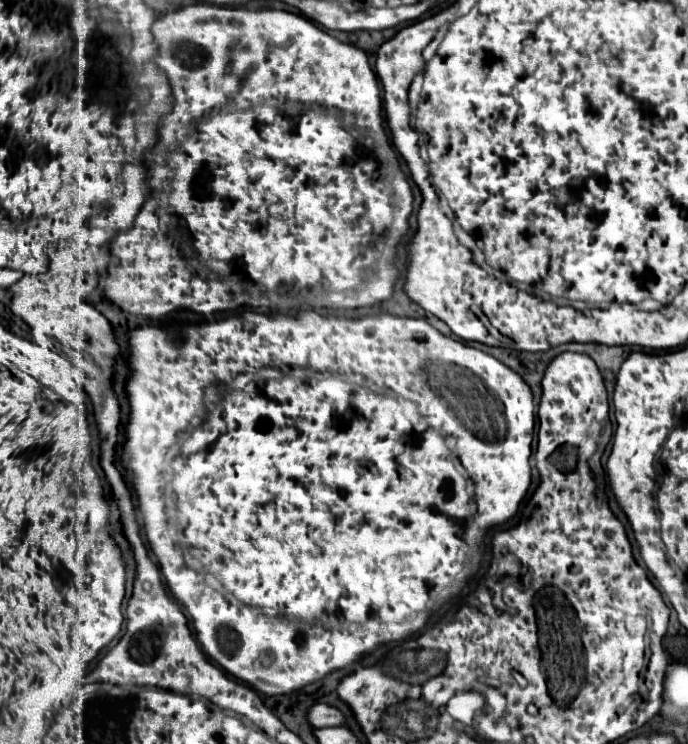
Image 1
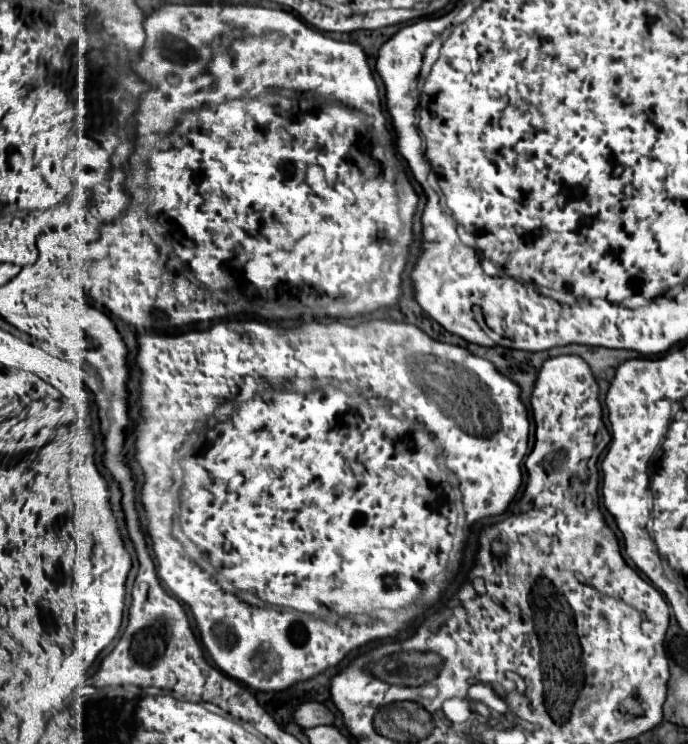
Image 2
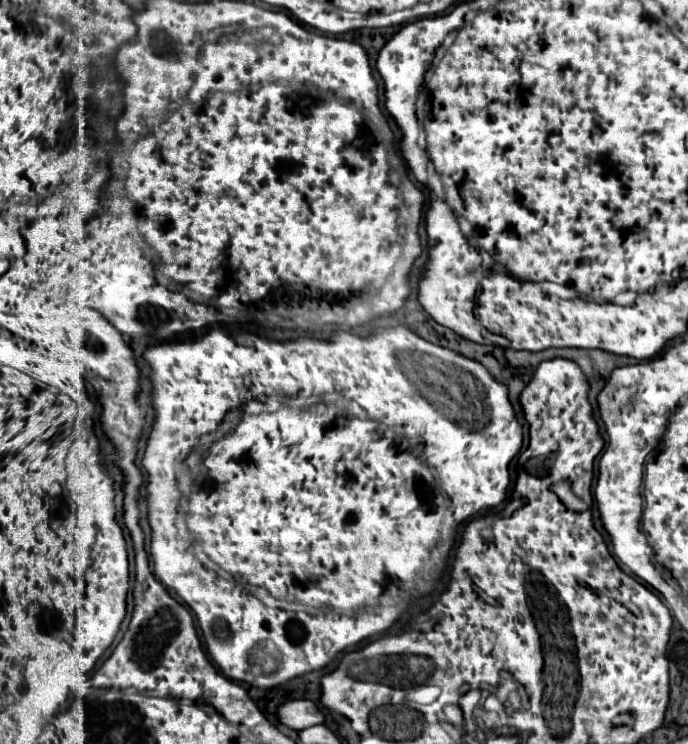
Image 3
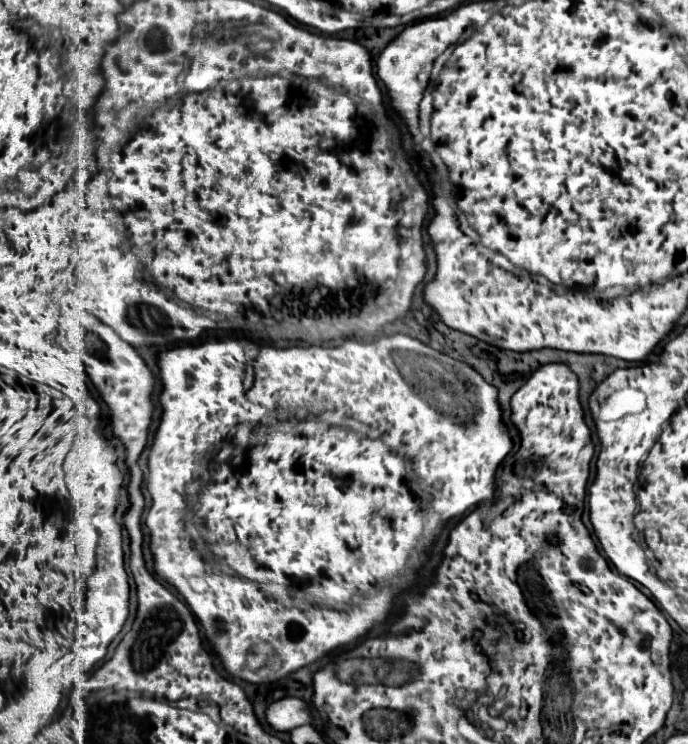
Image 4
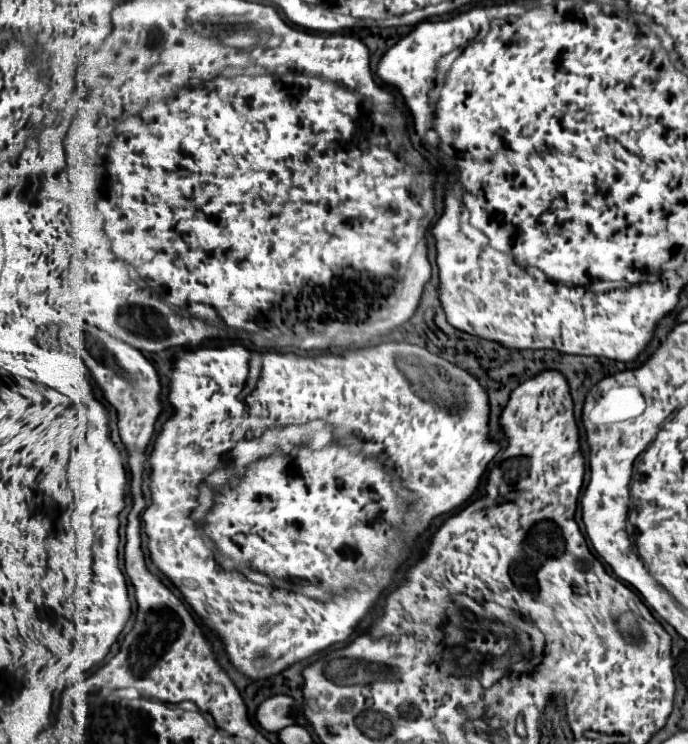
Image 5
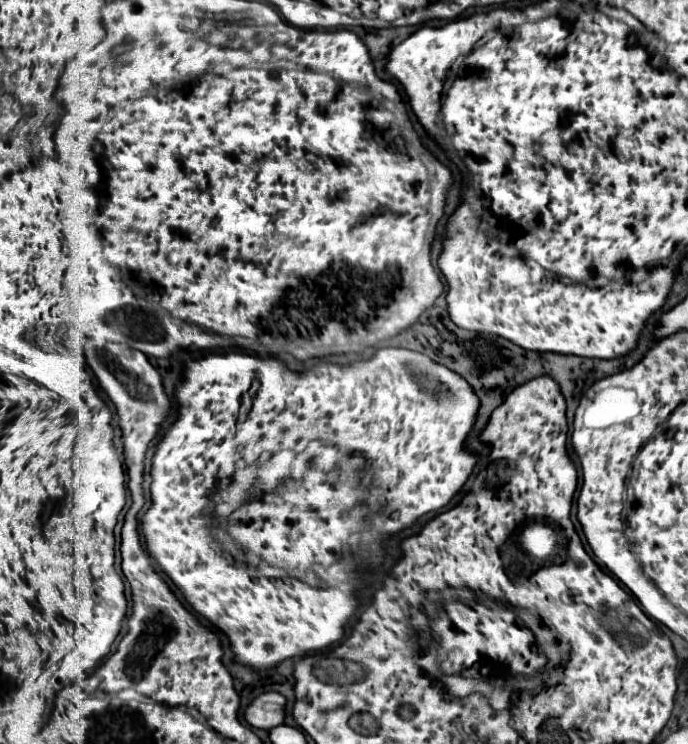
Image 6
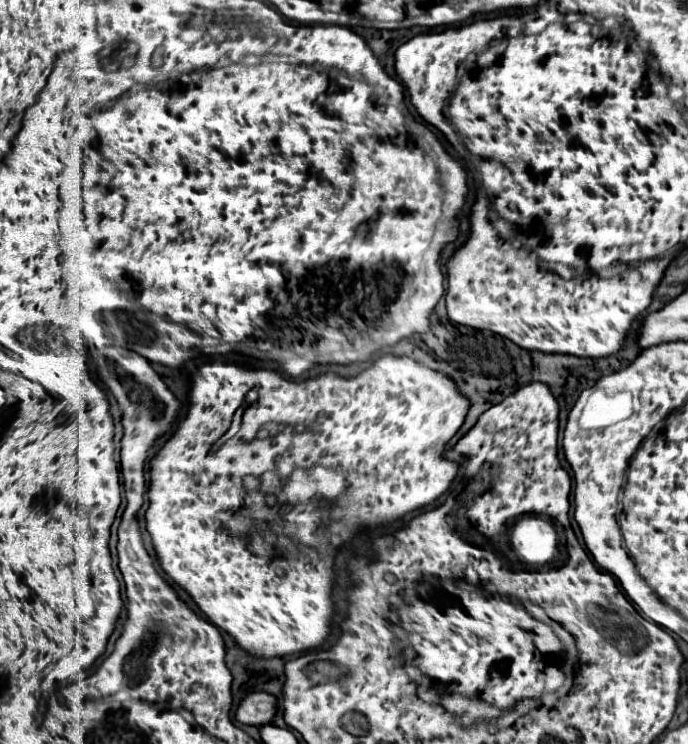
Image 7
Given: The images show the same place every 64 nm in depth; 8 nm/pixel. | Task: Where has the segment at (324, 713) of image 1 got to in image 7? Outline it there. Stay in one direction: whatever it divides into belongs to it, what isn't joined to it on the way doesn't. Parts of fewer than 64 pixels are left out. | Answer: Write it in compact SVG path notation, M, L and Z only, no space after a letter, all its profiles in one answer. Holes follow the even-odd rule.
M250 692L236 708L236 720L240 724L264 726L276 712L276 698L268 692Z

